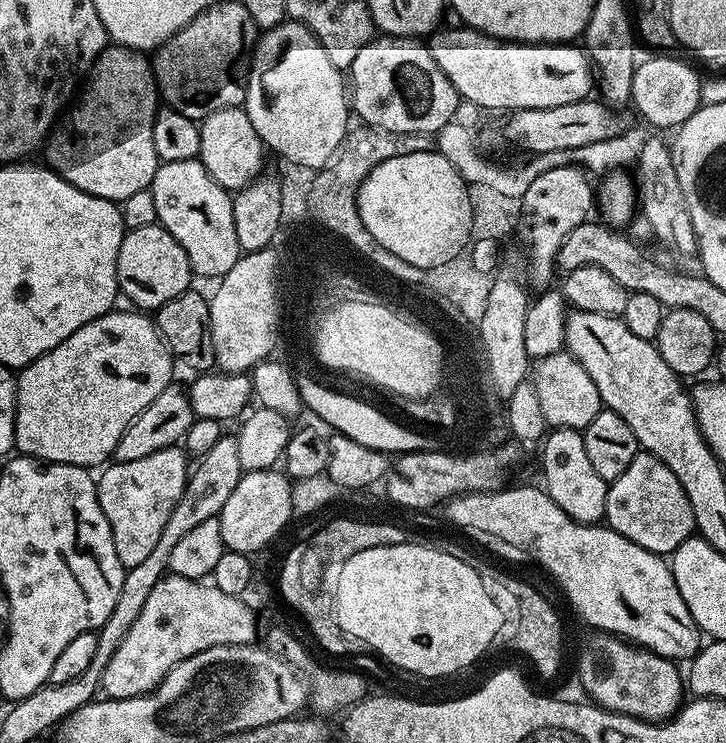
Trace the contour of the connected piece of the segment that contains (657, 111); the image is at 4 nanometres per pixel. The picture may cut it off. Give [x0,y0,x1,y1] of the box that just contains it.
[630,54,702,130]

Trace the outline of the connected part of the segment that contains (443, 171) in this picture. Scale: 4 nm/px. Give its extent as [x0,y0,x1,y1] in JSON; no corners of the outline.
[356,151,472,270]

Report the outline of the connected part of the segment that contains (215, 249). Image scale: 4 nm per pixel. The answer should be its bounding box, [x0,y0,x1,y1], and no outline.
[152,158,242,277]

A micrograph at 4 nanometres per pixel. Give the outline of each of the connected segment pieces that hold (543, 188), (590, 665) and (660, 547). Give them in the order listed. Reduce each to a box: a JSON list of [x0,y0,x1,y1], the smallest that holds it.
[[518,166,594,290],[580,634,686,724],[606,450,696,554]]

